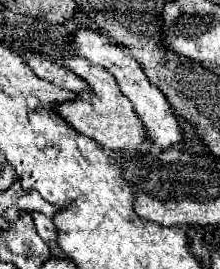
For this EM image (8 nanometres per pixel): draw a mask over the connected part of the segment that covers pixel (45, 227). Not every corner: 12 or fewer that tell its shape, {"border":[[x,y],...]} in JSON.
{"border":[[35,212],[37,234],[45,242],[57,240],[52,218]]}

